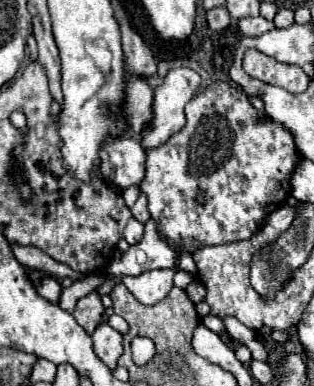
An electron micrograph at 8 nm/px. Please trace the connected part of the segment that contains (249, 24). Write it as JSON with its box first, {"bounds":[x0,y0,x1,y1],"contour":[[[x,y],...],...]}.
{"bounds":[238,16,274,38],"contour":[[[262,16],[242,18],[242,20],[238,20],[238,30],[240,30],[244,36],[256,38],[256,36],[262,36],[264,32],[268,32],[268,30],[274,30],[274,24],[268,22],[268,20],[264,20]]]}

